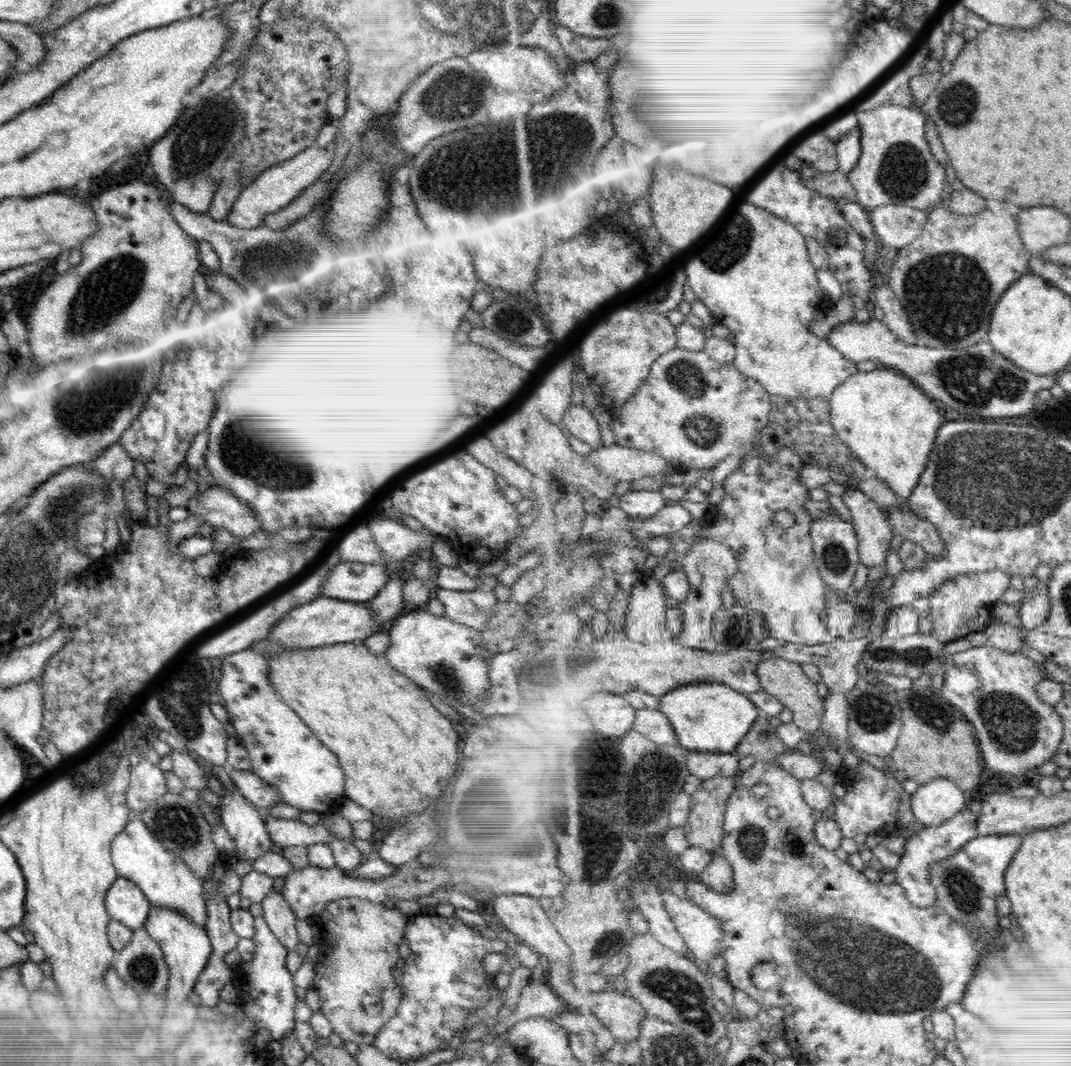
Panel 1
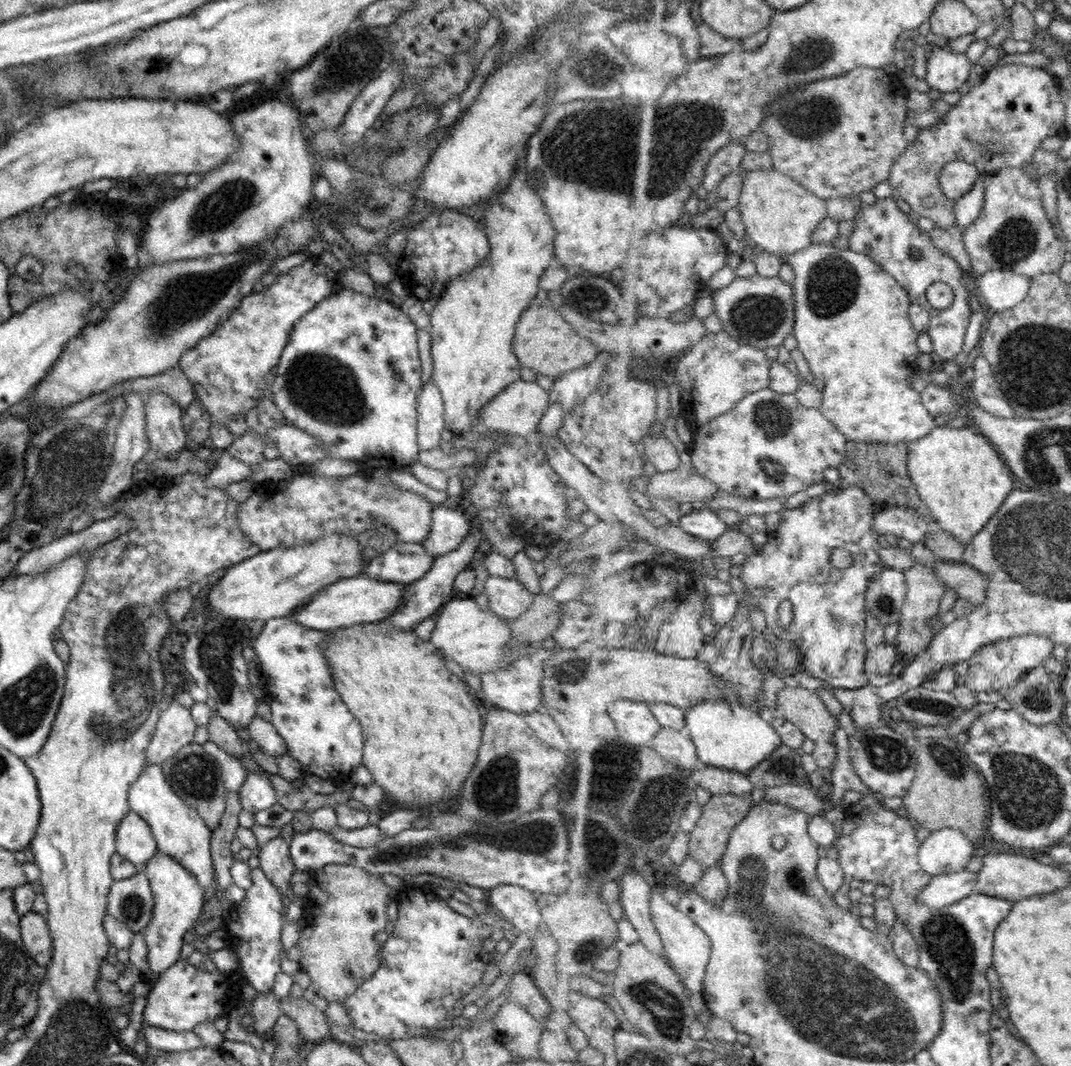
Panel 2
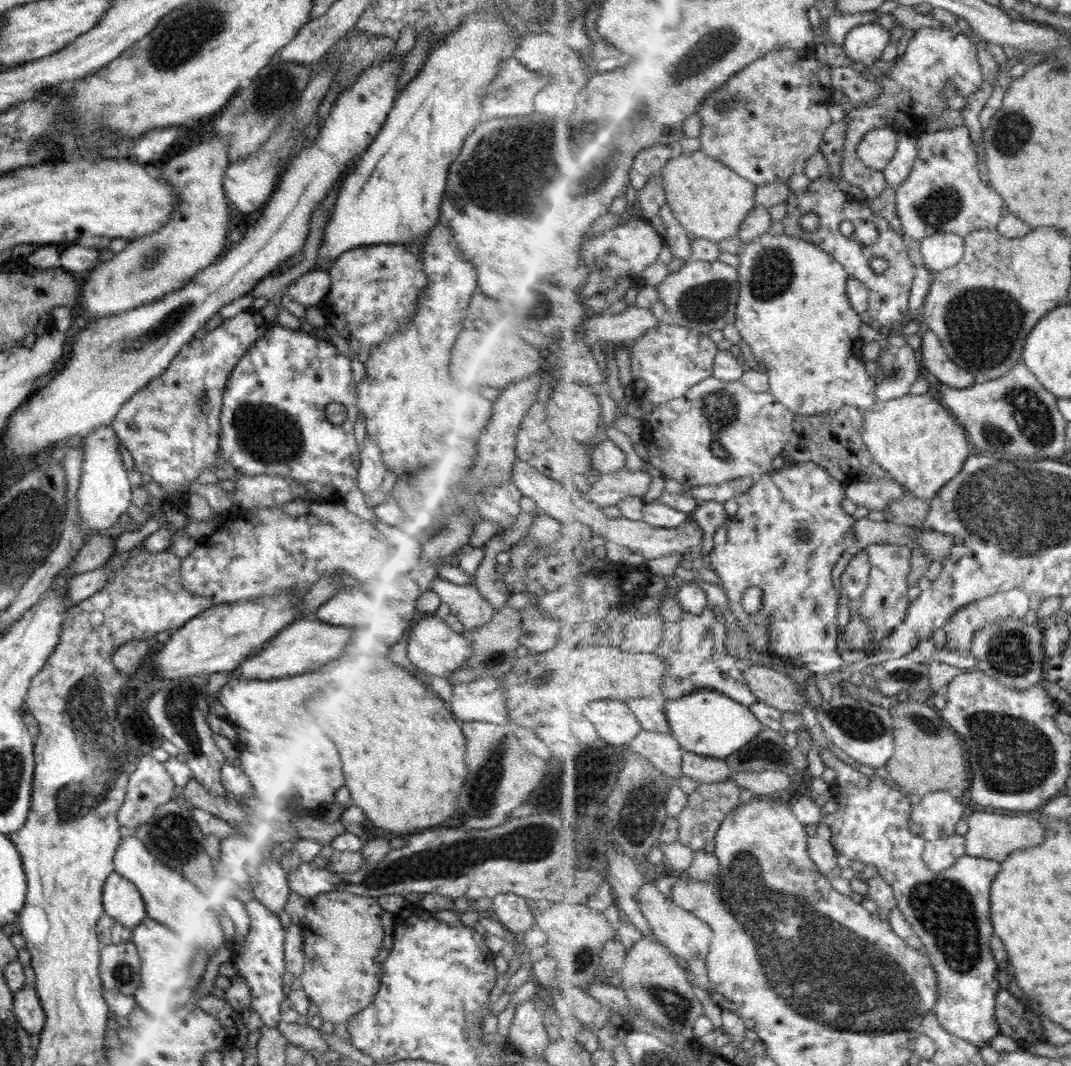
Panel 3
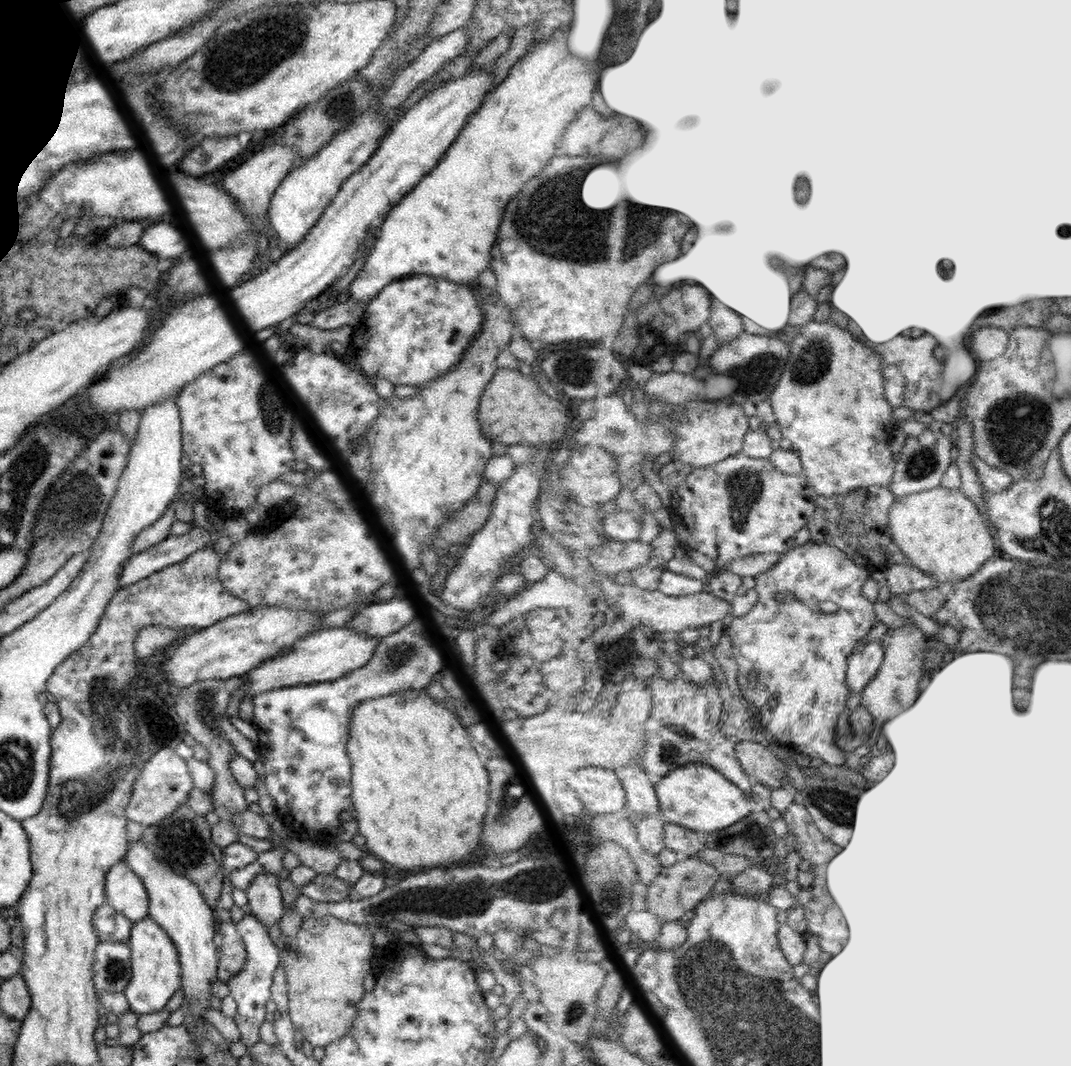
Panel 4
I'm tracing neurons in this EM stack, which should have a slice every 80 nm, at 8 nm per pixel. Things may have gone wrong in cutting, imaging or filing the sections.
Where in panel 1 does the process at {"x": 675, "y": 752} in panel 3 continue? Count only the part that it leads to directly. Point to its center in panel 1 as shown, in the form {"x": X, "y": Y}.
{"x": 655, "y": 725}

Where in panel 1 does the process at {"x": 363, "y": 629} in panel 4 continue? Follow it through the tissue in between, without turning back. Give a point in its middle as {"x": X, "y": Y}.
{"x": 356, "y": 582}

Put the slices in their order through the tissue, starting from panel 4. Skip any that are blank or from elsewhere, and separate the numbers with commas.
4, 3, 2, 1

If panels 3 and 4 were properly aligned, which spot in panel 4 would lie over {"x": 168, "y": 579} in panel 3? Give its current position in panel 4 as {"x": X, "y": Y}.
{"x": 209, "y": 573}

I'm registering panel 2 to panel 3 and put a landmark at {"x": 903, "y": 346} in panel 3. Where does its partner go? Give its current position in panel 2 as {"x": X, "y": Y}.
{"x": 959, "y": 378}

